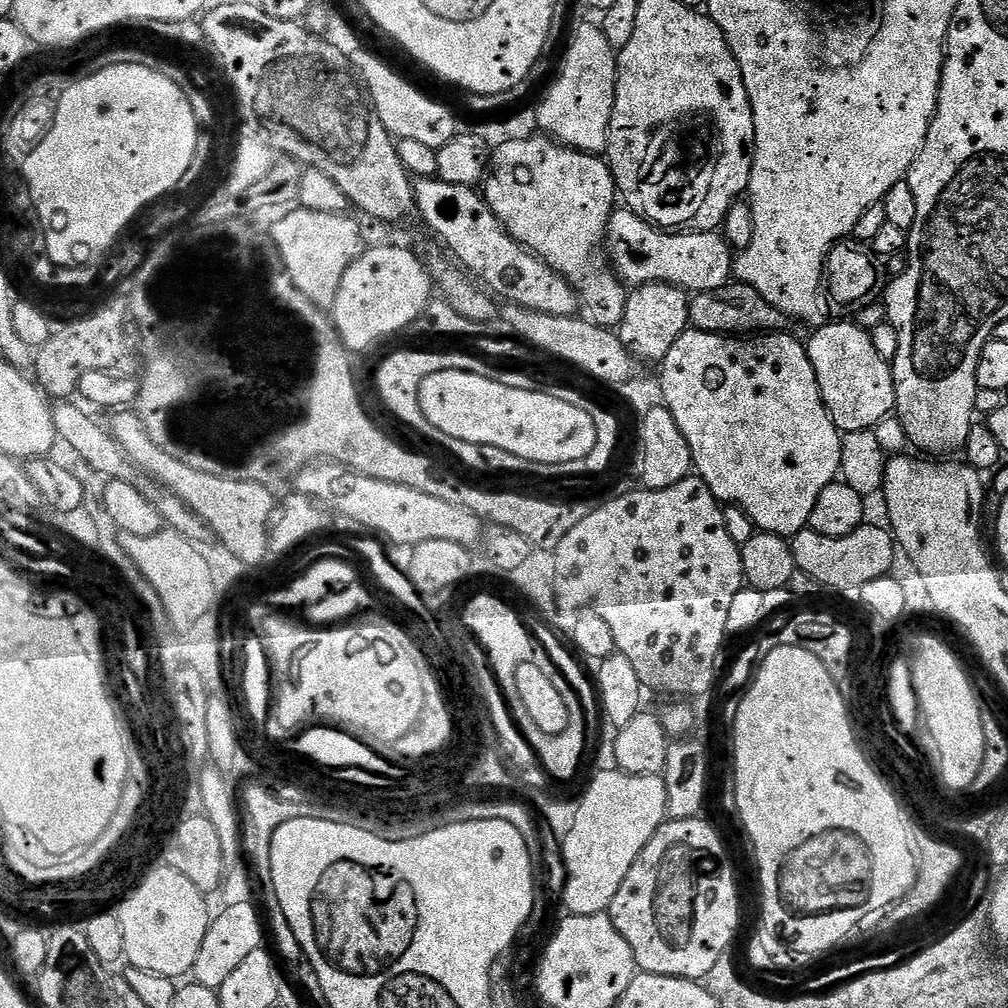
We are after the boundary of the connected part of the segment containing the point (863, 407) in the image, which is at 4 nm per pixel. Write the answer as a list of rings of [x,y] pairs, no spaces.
[[[855,322],[823,324],[806,340],[806,347],[826,410],[842,434],[875,429],[896,410],[891,363],[884,360],[878,350],[874,350],[869,329]]]

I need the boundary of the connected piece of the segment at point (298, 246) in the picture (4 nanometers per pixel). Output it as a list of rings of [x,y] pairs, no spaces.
[[[299,206],[285,211],[284,214],[270,228],[275,251],[298,290],[307,294],[315,302],[317,309],[331,309],[338,294],[338,286],[342,282],[342,274],[346,274],[349,266],[364,253],[366,241],[360,233],[360,224],[351,220],[351,215],[348,214],[326,214]]]

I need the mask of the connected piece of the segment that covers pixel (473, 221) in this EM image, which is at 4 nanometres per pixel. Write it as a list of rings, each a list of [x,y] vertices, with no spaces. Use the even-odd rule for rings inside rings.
[[[422,176],[415,181],[416,212],[424,219],[424,224],[449,248],[447,251],[454,257],[455,263],[471,274],[489,293],[495,294],[501,301],[517,308],[534,310],[542,314],[555,316],[576,316],[581,311],[582,300],[567,278],[558,274],[530,249],[519,244],[502,226],[502,222],[490,210],[483,195],[475,187],[466,184],[455,184],[441,180],[439,176]]]

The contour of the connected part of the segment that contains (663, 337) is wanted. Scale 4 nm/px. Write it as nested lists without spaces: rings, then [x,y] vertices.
[[[642,284],[633,287],[628,294],[626,302],[626,314],[622,314],[622,322],[618,329],[620,341],[632,351],[632,355],[644,360],[663,361],[664,355],[678,342],[678,338],[683,332],[687,332],[690,327],[688,321],[688,312],[690,313],[690,296],[684,289],[673,284]]]

